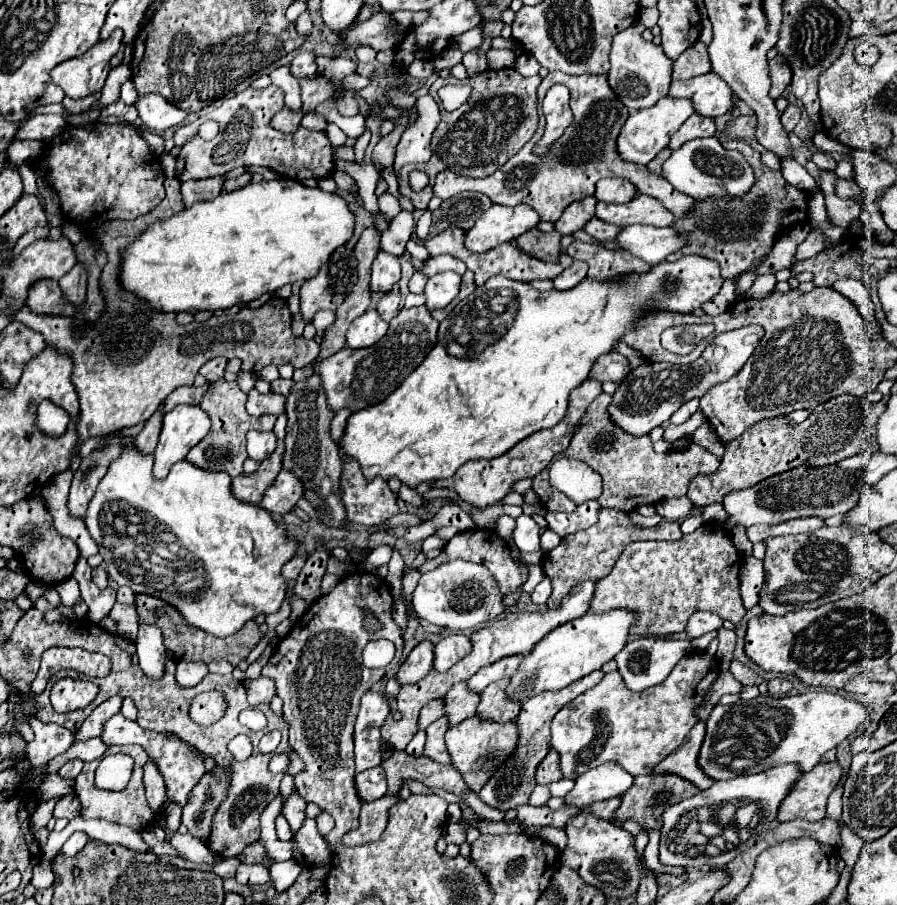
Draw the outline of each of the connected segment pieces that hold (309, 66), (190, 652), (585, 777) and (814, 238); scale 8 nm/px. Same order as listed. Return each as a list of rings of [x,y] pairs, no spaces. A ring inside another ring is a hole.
[[[300,52],[292,64],[290,64],[290,70],[296,78],[300,76],[316,76],[316,64],[314,64],[314,54],[312,52]]]
[[[136,594],[136,612],[138,612],[140,624],[154,624],[162,630],[164,646],[172,650],[174,660],[206,662],[206,664],[212,660],[226,660],[232,666],[238,666],[238,662],[242,662],[250,654],[250,650],[260,642],[260,630],[246,630],[246,628],[238,630],[230,638],[216,638],[196,626],[190,626],[174,606],[164,604],[162,600],[156,600],[154,596],[148,596],[148,594]]]
[[[604,762],[578,776],[576,786],[568,792],[566,804],[588,808],[588,804],[598,800],[608,800],[622,796],[634,784],[634,776],[626,772],[618,762]]]
[[[812,228],[810,234],[806,236],[806,240],[798,246],[798,258],[796,260],[806,260],[806,258],[818,254],[824,244],[826,244],[826,238],[820,234],[820,230]]]

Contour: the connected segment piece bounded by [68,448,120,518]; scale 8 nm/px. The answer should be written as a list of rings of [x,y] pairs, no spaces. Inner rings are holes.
[[[106,448],[102,452],[92,452],[90,456],[80,460],[78,470],[74,472],[70,498],[68,498],[68,510],[74,518],[82,518],[86,514],[88,502],[94,496],[94,490],[104,476],[110,460],[120,456],[120,448]]]

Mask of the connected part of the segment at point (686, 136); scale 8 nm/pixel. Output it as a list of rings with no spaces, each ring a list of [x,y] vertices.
[[[692,114],[692,116],[680,126],[680,130],[672,136],[672,140],[670,140],[670,148],[676,150],[676,148],[680,148],[684,142],[688,142],[688,140],[692,140],[692,138],[714,136],[714,132],[716,132],[714,118],[700,116],[700,114]]]

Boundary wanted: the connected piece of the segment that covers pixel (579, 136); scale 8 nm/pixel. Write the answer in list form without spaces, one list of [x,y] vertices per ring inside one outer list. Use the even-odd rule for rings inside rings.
[[[550,72],[538,86],[537,97],[540,115],[538,130],[532,136],[532,140],[526,144],[526,148],[522,148],[522,152],[518,152],[518,156],[512,156],[502,168],[498,168],[498,172],[494,172],[492,176],[486,176],[486,178],[464,178],[450,170],[444,170],[436,176],[434,196],[446,200],[446,198],[456,196],[458,192],[476,190],[476,192],[486,194],[496,204],[506,204],[506,206],[530,204],[540,214],[542,220],[556,222],[568,204],[572,204],[574,200],[592,196],[594,186],[600,178],[622,176],[622,178],[628,178],[642,194],[658,198],[674,216],[682,216],[686,210],[692,208],[692,204],[694,204],[692,196],[686,196],[686,194],[674,190],[666,178],[650,172],[646,166],[622,160],[620,154],[616,152],[618,134],[622,130],[622,124],[628,120],[630,112],[618,100],[618,96],[614,96],[604,74],[602,76],[586,76],[586,74],[568,76],[562,72]],[[558,82],[566,84],[570,90],[570,108],[574,114],[574,122],[570,128],[566,128],[564,136],[558,138],[548,148],[548,152],[544,156],[538,156],[538,154],[534,154],[534,146],[540,142],[546,124],[544,115],[541,113],[542,101],[548,88]]]

